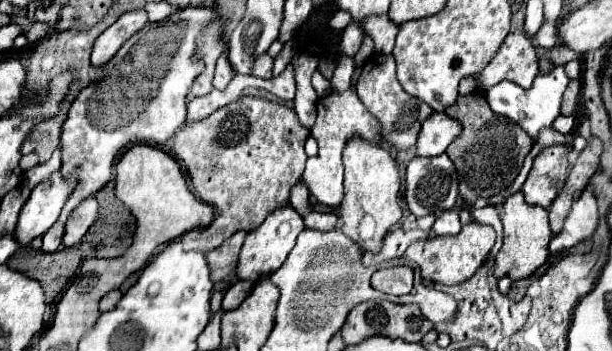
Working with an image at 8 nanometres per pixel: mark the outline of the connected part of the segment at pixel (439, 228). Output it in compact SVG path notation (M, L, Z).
M446 210L446 212L442 212L442 214L436 218L436 222L434 222L434 226L432 226L432 234L434 234L434 236L458 234L460 228L462 228L462 224L460 224L460 214L458 214L458 210Z

